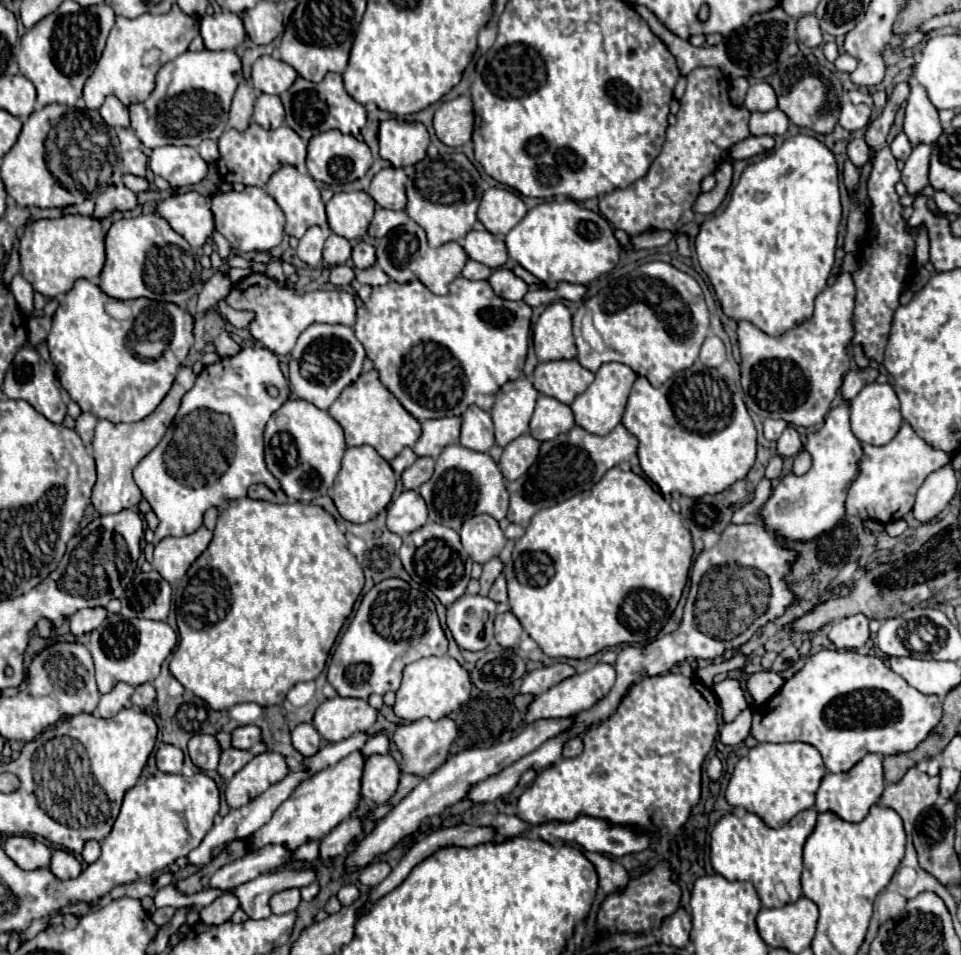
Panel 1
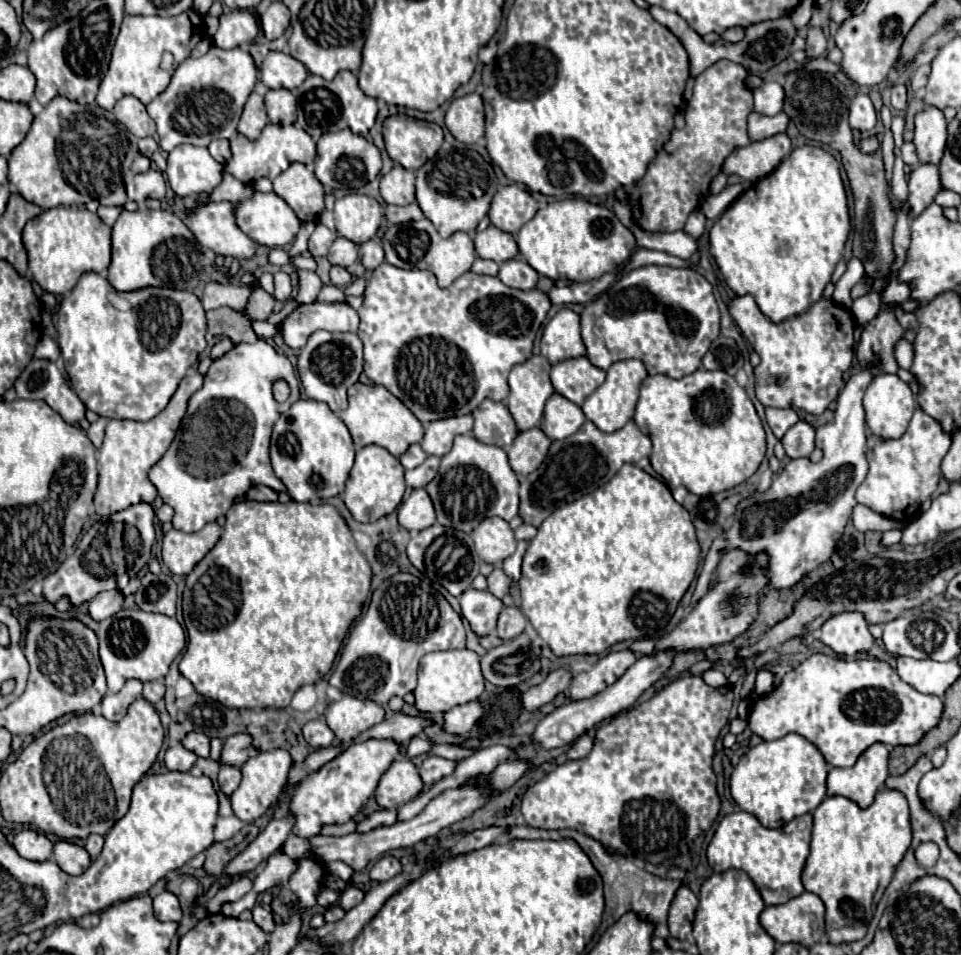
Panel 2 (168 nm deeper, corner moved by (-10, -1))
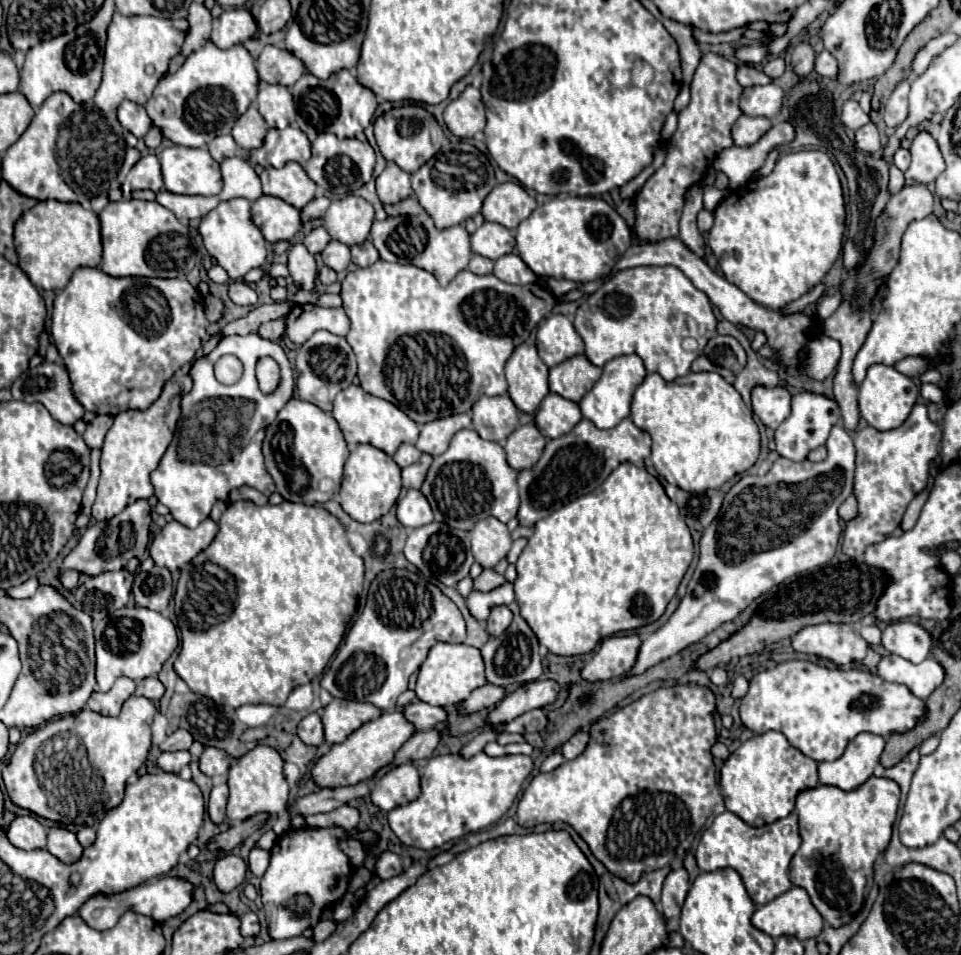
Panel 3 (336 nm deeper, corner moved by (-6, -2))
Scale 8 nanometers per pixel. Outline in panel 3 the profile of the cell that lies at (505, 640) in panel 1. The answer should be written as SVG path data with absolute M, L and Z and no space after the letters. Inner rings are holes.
M495 606L487 618L487 632L491 636L501 636L511 624L511 610L507 606Z

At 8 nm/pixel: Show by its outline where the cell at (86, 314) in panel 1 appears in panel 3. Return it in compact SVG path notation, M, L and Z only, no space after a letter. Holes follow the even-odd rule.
M77 268L69 280L69 284L57 294L55 302L53 302L53 314L51 314L51 334L53 334L53 342L63 358L63 364L69 372L69 378L71 378L71 384L73 384L73 392L77 396L77 400L83 404L85 410L89 412L95 412L95 414L107 414L107 416L115 416L123 410L129 410L129 408L147 408L151 406L159 394L161 394L161 388L163 384L185 364L191 364L197 350L201 348L201 338L199 338L199 332L203 332L207 328L207 318L205 318L205 312L203 312L203 296L197 288L193 288L185 278L113 278L109 274L105 274L103 270L99 268Z

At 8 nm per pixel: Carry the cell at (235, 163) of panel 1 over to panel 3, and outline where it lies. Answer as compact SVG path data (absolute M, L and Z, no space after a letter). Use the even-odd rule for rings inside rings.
M287 126L285 130L271 128L265 136L263 146L251 150L249 156L251 164L261 164L263 168L267 166L281 168L291 160L305 164L311 156L311 142L299 128L293 126Z

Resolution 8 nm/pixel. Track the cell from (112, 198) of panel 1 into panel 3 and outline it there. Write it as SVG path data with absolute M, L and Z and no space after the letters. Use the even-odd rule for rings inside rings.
M145 154L127 174L131 190L153 190L159 192L163 186L161 164L155 154Z

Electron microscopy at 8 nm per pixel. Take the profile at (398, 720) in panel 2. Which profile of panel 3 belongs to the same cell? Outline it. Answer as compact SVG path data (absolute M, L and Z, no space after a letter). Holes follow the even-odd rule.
M413 702L405 706L405 718L413 722L417 730L429 730L447 718L447 710L441 706L429 706L427 702Z

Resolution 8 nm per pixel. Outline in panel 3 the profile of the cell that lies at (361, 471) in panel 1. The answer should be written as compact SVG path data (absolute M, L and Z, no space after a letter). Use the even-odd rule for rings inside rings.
M371 444L355 446L355 450L349 454L345 462L343 484L339 492L343 510L357 522L373 522L393 508L393 504L399 498L399 492L401 492L401 468L395 464L395 460Z

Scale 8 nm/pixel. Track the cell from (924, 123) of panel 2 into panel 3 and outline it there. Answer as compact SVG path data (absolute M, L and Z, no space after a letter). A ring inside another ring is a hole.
M919 132L919 136L911 144L911 166L905 172L905 178L913 178L919 184L929 184L943 170L945 162L935 138L927 132Z

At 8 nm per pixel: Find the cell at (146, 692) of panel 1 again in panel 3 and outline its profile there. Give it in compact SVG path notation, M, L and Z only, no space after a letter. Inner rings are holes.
M145 678L137 684L137 690L135 690L137 696L145 696L149 698L151 702L157 702L163 694L165 694L165 686L159 682L159 678Z

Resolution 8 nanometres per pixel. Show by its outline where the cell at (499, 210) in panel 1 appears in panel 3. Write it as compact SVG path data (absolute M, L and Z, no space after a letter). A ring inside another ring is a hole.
M503 182L503 184L497 184L489 192L489 196L483 200L481 214L485 216L485 220L497 222L497 224L513 230L535 208L537 208L535 198L529 196L521 184Z

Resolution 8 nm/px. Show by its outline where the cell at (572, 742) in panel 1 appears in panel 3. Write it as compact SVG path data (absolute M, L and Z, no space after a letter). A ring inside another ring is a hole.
M579 730L579 732L575 732L575 734L561 746L561 754L565 756L565 760L573 760L573 758L577 758L577 756L585 750L587 742L589 742L589 734L583 732L583 730Z

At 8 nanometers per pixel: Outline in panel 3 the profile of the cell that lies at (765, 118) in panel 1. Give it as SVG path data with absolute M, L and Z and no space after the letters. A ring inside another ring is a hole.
M741 116L737 122L735 122L735 126L733 126L733 130L731 130L731 138L733 138L733 142L737 144L737 146L751 146L751 144L755 144L769 128L773 126L773 122L771 120L767 120L767 118L749 118L749 116Z

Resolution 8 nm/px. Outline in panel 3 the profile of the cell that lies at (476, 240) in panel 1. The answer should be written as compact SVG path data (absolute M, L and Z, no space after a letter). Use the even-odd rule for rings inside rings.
M483 222L475 234L471 234L471 248L475 254L481 254L489 260L497 260L515 248L515 238L511 232L495 222Z

